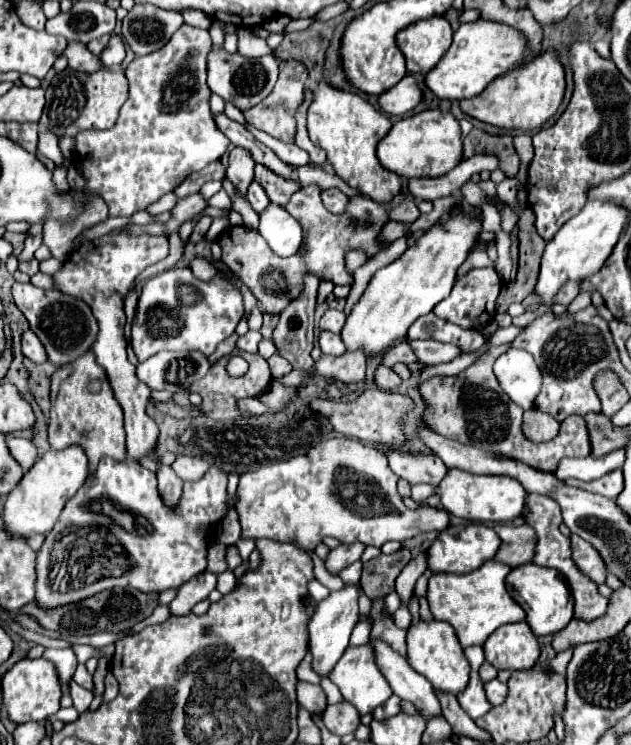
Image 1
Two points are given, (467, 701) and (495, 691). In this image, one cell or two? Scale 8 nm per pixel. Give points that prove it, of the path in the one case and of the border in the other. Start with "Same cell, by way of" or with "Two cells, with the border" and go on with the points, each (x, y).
Two cells, with the border (485, 682), (484, 689), (486, 692), (486, 697), (493, 706)

